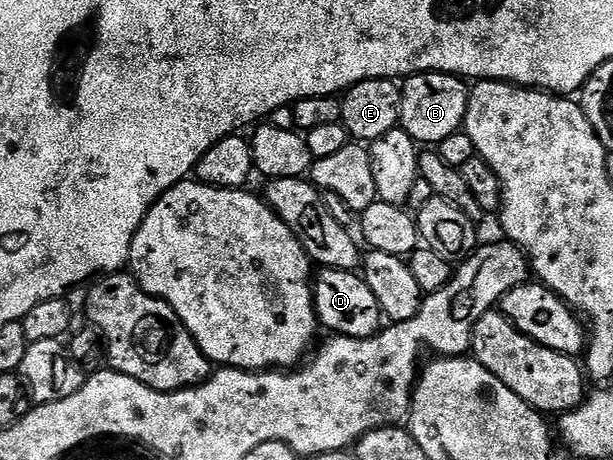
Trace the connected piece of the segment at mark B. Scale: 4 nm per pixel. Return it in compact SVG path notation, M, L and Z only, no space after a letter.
M423 71L403 80L400 127L420 145L439 145L450 133L461 130L466 117L469 84L458 75L441 71Z

